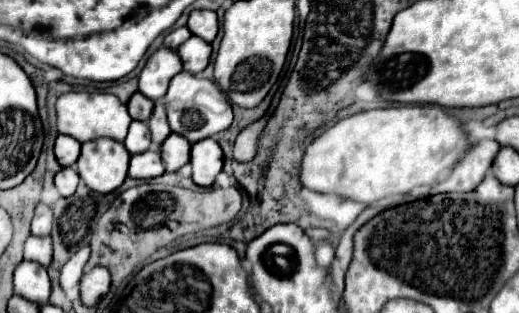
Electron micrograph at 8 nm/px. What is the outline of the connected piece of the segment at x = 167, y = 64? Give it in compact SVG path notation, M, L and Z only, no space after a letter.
M167 47L157 49L145 63L139 75L139 93L157 101L167 93L169 81L181 73L181 59L177 51L169 51Z

